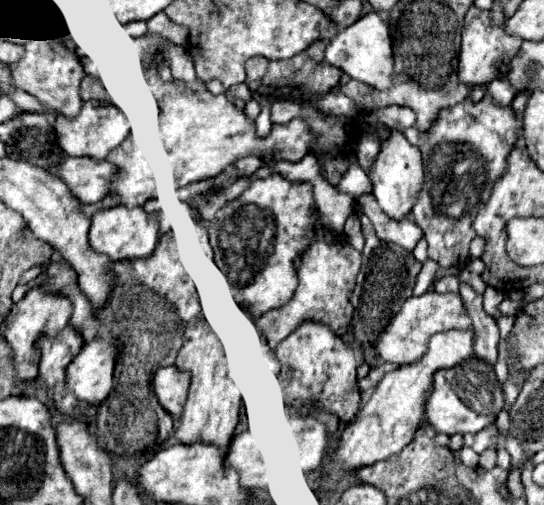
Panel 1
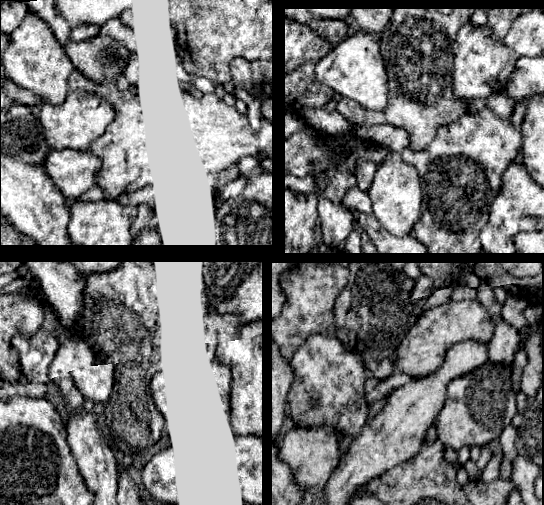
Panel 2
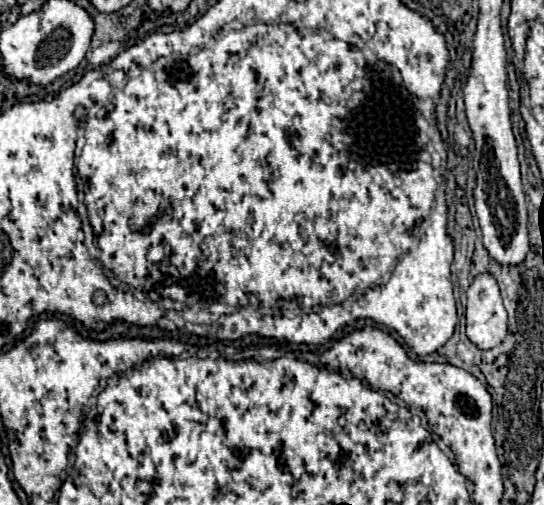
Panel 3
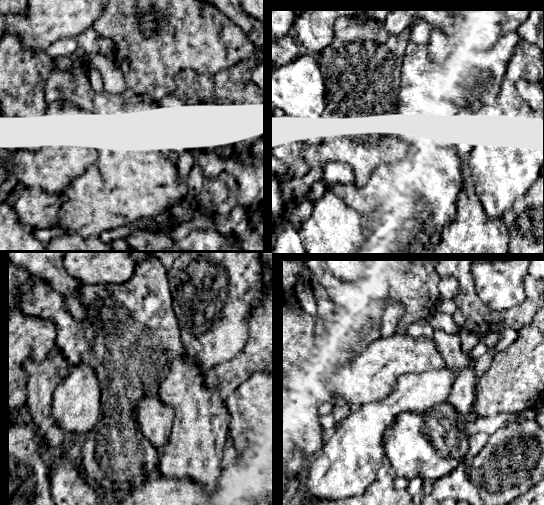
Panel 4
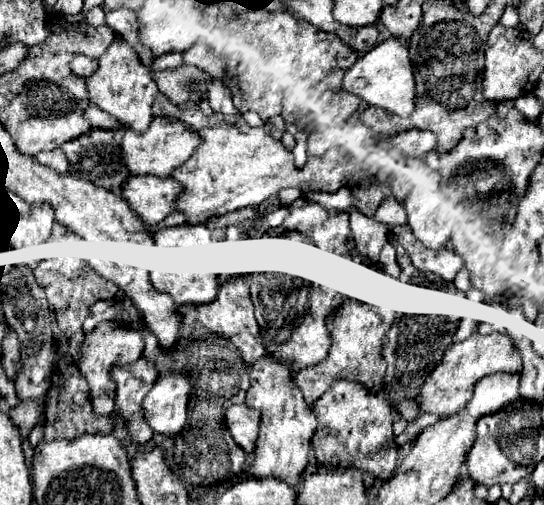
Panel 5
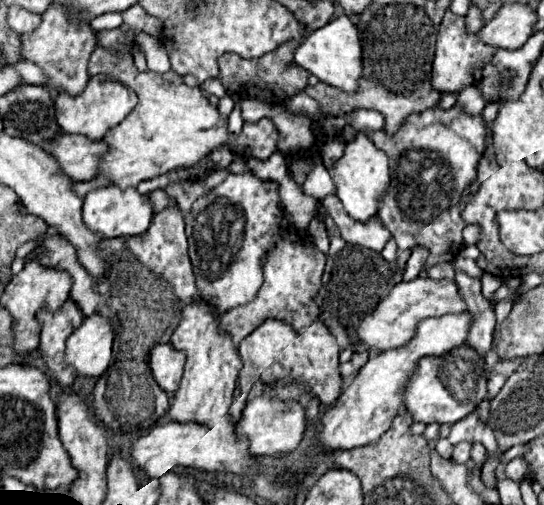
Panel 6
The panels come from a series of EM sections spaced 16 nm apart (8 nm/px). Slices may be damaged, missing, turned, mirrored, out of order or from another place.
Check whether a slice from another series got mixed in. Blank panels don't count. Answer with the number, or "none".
3

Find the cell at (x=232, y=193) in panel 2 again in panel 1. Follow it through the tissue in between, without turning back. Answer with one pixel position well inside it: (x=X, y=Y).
(x=234, y=191)

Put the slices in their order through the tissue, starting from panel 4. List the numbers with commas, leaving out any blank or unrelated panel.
4, 6, 1, 5, 2

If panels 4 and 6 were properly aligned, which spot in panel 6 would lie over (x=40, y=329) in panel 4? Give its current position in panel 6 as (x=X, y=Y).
(x=54, y=281)

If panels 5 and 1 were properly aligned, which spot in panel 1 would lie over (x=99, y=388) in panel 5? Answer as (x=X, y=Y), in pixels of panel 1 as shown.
(x=24, y=353)

